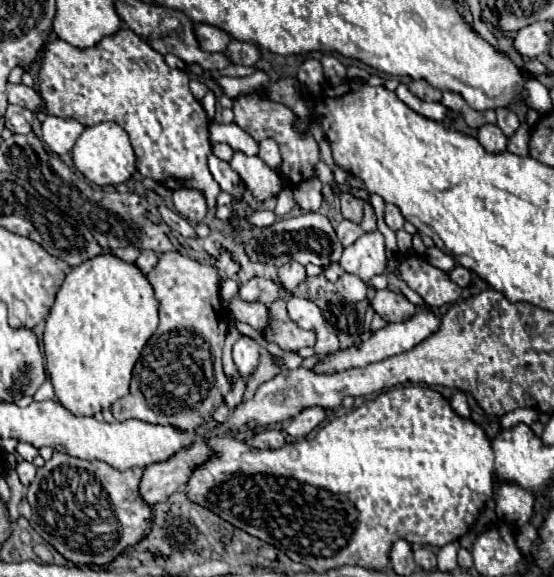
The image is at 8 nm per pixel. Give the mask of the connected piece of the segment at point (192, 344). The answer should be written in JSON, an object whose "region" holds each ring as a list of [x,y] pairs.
{"region":[[[170,251],[160,255],[158,265],[148,273],[148,279],[160,303],[160,325],[144,345],[142,355],[134,367],[130,393],[112,405],[112,415],[118,423],[140,419],[154,425],[172,425],[176,429],[192,433],[212,419],[212,413],[218,407],[218,391],[220,395],[226,395],[232,387],[222,369],[222,347],[228,333],[228,321],[218,293],[220,277],[216,267],[188,259],[178,251]]]}

